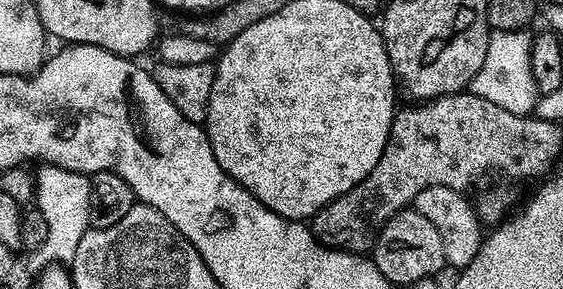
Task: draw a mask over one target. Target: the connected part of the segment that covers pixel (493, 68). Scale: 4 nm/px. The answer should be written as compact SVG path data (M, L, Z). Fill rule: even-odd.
M492 31L485 62L471 79L469 88L476 96L485 98L485 102L494 102L501 110L509 110L518 116L534 113L535 103L541 93L535 89L533 70L529 66L532 37L526 31L496 32Z

